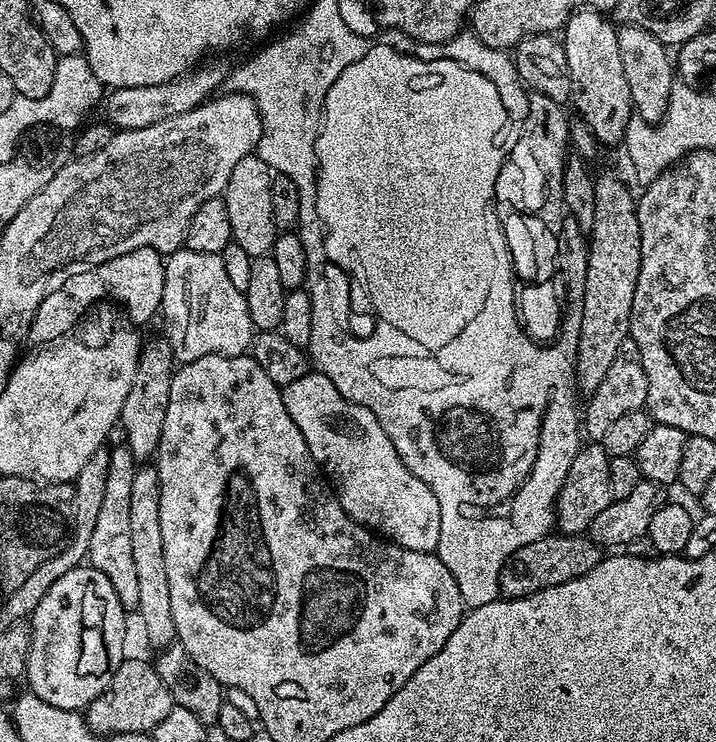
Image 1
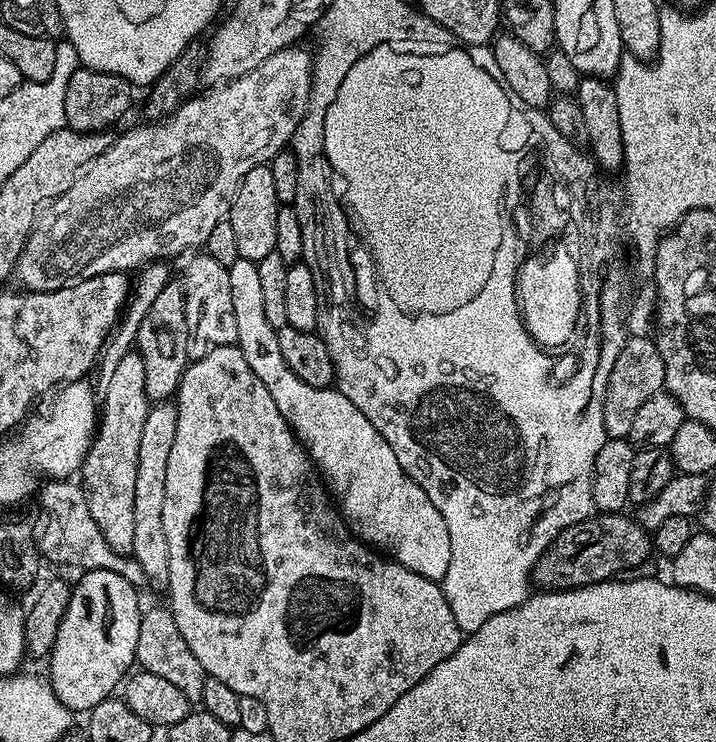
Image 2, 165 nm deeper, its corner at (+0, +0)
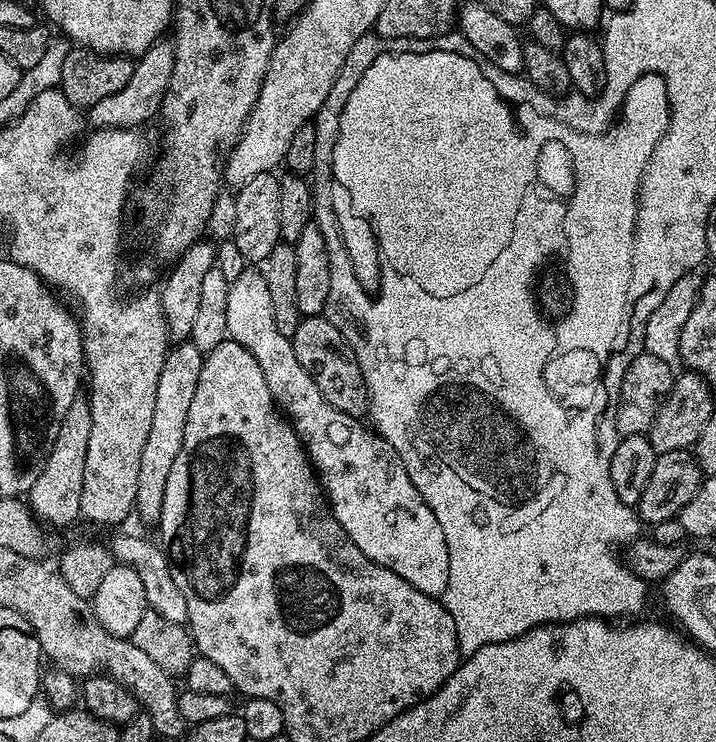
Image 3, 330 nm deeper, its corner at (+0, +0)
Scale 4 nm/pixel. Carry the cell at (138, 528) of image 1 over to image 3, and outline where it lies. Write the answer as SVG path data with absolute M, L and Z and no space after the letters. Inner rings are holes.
M176 342L168 349L168 357L166 362L162 362L162 374L158 374L158 390L154 393L154 419L150 421L150 435L146 438L146 446L142 446L142 466L138 466L138 494L136 495L135 515L140 515L140 520L144 524L159 525L160 515L162 514L162 498L166 494L166 478L170 478L170 466L174 462L174 458L178 458L178 450L182 450L182 434L186 430L186 418L190 414L190 402L194 398L194 386L198 386L198 374L202 374L202 366L204 365L205 353L198 350L198 346L194 346L191 342Z

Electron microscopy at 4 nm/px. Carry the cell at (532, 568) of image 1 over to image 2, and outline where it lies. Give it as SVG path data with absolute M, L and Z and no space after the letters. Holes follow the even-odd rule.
M619 512L593 514L587 520L580 520L563 528L550 542L549 548L532 567L531 583L540 590L563 590L597 584L603 580L628 574L631 568L644 564L648 555L653 555L654 540L649 529L641 526L639 519Z

